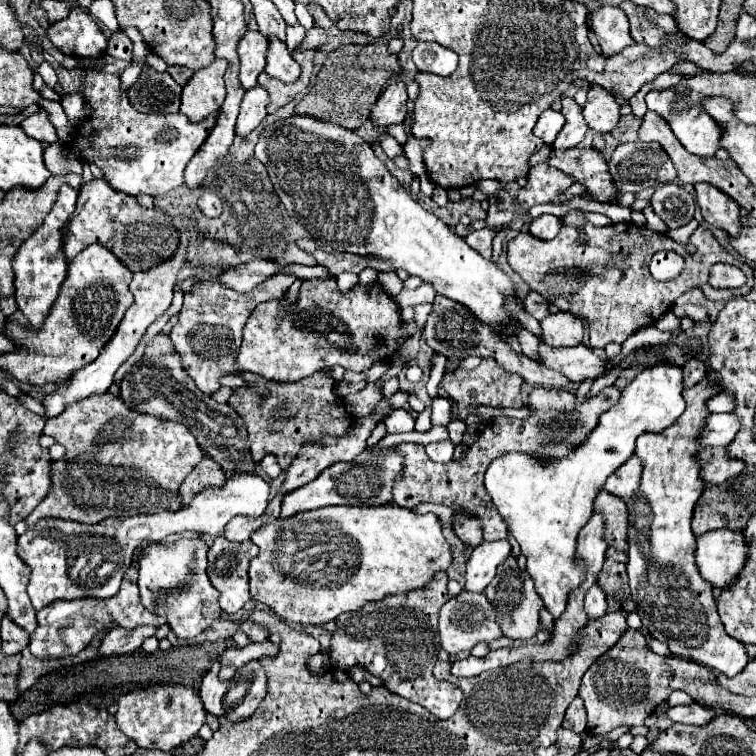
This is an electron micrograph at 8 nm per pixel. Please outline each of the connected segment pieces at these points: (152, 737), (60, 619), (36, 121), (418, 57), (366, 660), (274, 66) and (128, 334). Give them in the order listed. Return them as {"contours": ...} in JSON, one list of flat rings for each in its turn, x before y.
{"contours":[[[157,684,157,688,141,688,137,692,121,694,115,718,119,730,137,746,169,752,199,732,205,724,205,714,203,702,193,688,183,688,183,684]],[[137,560,125,572,125,578,121,582,121,588,117,596,111,596,109,600,97,600,97,598,81,598,77,600,77,610,73,608,55,608,55,606,45,606,37,612,37,628,31,634,29,650,35,658,39,660,55,660,55,658,67,658,79,654,83,648,89,646,93,636,97,632,105,632,111,624,123,626,123,628,135,628,139,624,149,624,149,626,163,626,167,620,163,616,151,614,139,600,139,588,137,588]],[[39,110,37,114,25,118,21,122,21,128,27,132,27,136,31,136,39,142,45,142,45,144,57,142,57,132,55,132,53,124,49,122,49,116,43,110]],[[419,42,413,50,413,62,417,70,431,72,437,76,451,76,457,68,457,54,449,48,443,48,437,42]],[[439,572,427,588,389,596,355,612,343,612,337,616,337,628,331,634,331,664,341,670,363,666,369,674,381,678,389,692,425,706,441,720,451,718,463,700,463,692,455,684,435,680,431,672,441,650,437,636,439,610,449,598,447,574]],[[271,36,269,38,269,48,267,48,267,66,265,72,281,82,293,82,299,78,301,68,299,64,293,60,293,56,289,54,285,42,281,42,279,38]],[[181,230,181,246,177,250,177,254,171,260,161,262,159,266,145,270,145,272,137,272,133,274,133,280,129,284,129,290,133,292,135,302,129,306,129,310,125,312,125,318,121,320,115,336,109,340,109,344,103,348,103,352,99,354,99,358,87,366,83,366,81,370,77,370,65,384,57,386,57,392,49,394,43,400,43,406,47,408,47,418,53,418,57,414,61,414,65,410,67,404,83,400,89,394,97,394,97,392,107,392,109,386,113,384,113,376,115,372,121,368,121,364,135,352,135,348,139,346,141,338,145,336,147,328,151,322,155,322,169,306,173,300,173,288,175,288,175,280,177,280,177,272,183,268,185,264,185,246,187,246,187,236]]]}

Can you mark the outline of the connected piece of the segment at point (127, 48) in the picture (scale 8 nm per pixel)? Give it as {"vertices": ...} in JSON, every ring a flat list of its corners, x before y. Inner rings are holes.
{"vertices":[[117,30,117,32,113,32,113,36,109,38,107,54,131,62,131,48,133,48,133,42,129,40,129,36,125,36,123,30]]}

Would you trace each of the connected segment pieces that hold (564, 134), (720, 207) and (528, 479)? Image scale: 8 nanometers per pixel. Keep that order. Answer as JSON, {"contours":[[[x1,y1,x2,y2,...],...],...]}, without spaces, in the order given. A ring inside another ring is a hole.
{"contours":[[[561,100,563,102,563,108,561,108,561,114,565,116,565,126,563,130,559,132,557,140,553,142,555,148,575,148,583,138,585,138,585,132,587,132,587,124,583,120,583,108,575,104,575,100]],[[697,182,693,188,695,188,695,198,701,208,703,220,711,226,725,230,731,236,737,236,737,232,741,228,739,204,733,198,725,196,725,192,721,192,713,184]],[[657,364,657,366,645,368,621,392,619,402,609,412,601,414,599,424,589,434,589,438,585,438,581,446,573,448,561,460,543,462,531,454,509,452,489,464,489,470,485,474,485,488,491,494,495,506,499,508,499,514,507,522,513,538,519,542,521,552,527,556,527,572,533,576,537,594,541,596,541,600,545,602,545,608,551,612,555,620,563,614,569,594,585,582,585,566,581,560,577,560,577,534,593,514,593,500,601,492,607,476,611,476,629,456,633,456,635,440,641,434,661,432,683,414,685,400,681,392,683,392,683,376,679,366]]]}

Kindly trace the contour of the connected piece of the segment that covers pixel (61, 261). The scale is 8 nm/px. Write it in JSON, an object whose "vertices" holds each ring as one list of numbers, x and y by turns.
{"vertices":[[61,186,57,202,53,204,51,212,47,214,45,222,33,232,29,240,21,244,13,258,13,270,15,270,15,300,19,310,25,314,29,326,39,328,49,314,59,288,67,276,67,258,63,252,63,234,65,226,73,216,75,210,75,200,77,200,77,190,71,186]]}

